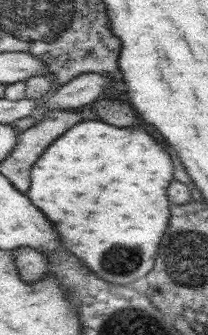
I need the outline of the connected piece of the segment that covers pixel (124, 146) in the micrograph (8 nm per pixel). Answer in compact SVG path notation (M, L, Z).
M88 114L84 120L70 127L60 138L54 140L54 144L50 144L50 148L44 150L44 154L36 160L34 168L32 168L32 184L28 190L28 198L44 212L44 216L54 224L56 232L60 234L60 242L66 250L70 250L72 254L76 254L78 258L82 258L82 262L100 278L108 280L108 282L116 282L117 285L126 285L130 282L147 276L150 269L154 266L154 254L160 246L160 240L168 228L168 218L170 218L170 208L168 208L168 196L166 196L166 188L172 180L172 160L168 156L168 152L144 130L140 128L116 128L110 124L104 124L102 120L96 120L94 116Z

